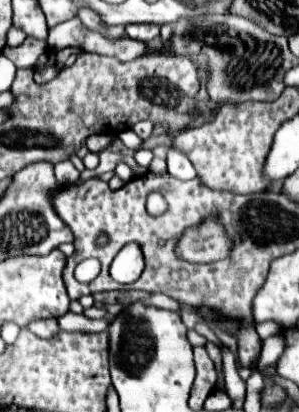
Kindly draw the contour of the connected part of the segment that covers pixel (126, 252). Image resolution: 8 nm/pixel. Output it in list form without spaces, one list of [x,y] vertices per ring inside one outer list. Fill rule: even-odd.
[[[127,243],[111,265],[111,277],[121,284],[130,284],[136,281],[144,270],[145,263],[141,247],[137,243]]]

